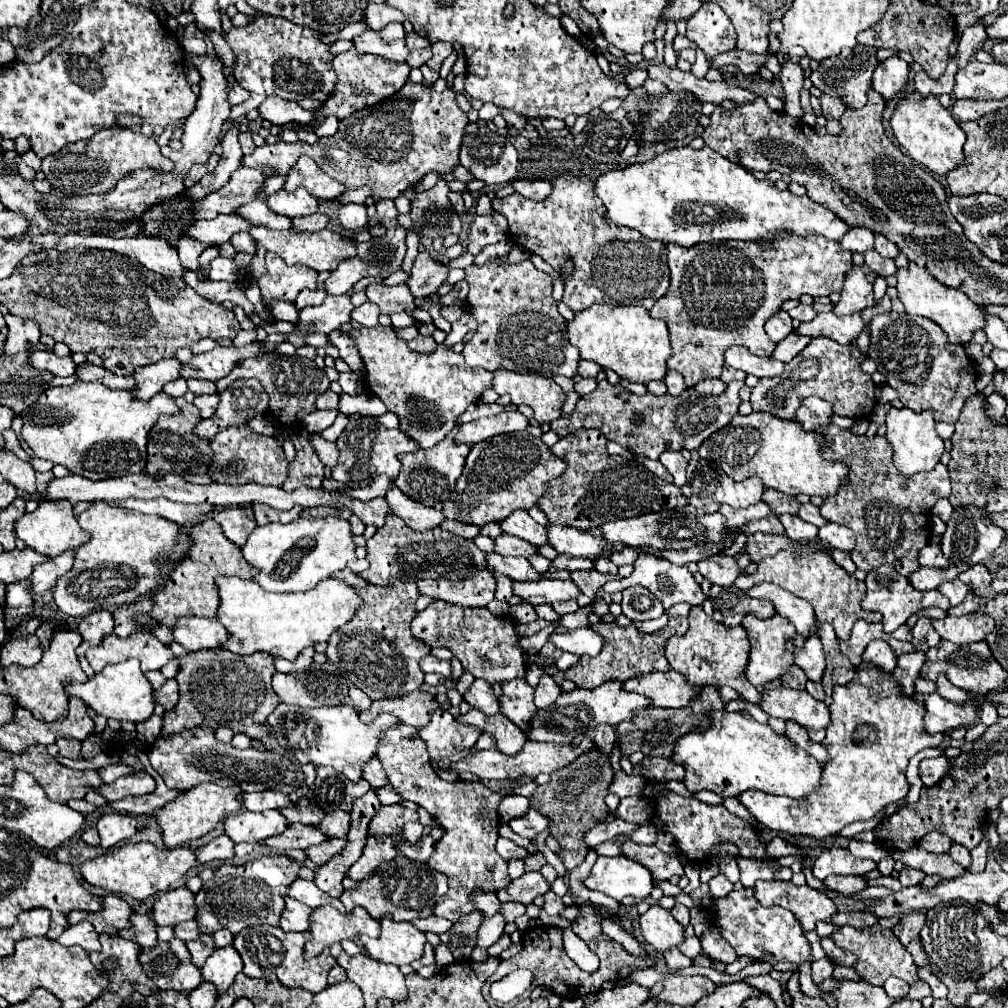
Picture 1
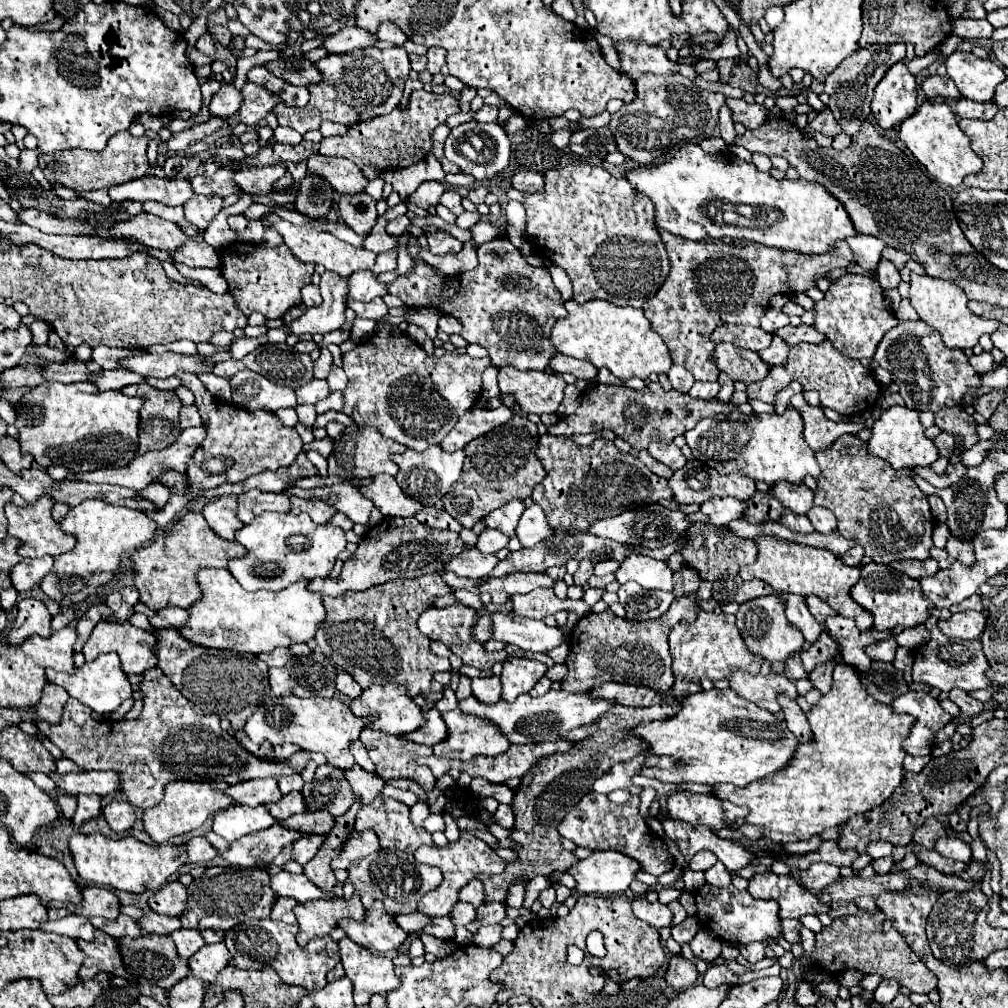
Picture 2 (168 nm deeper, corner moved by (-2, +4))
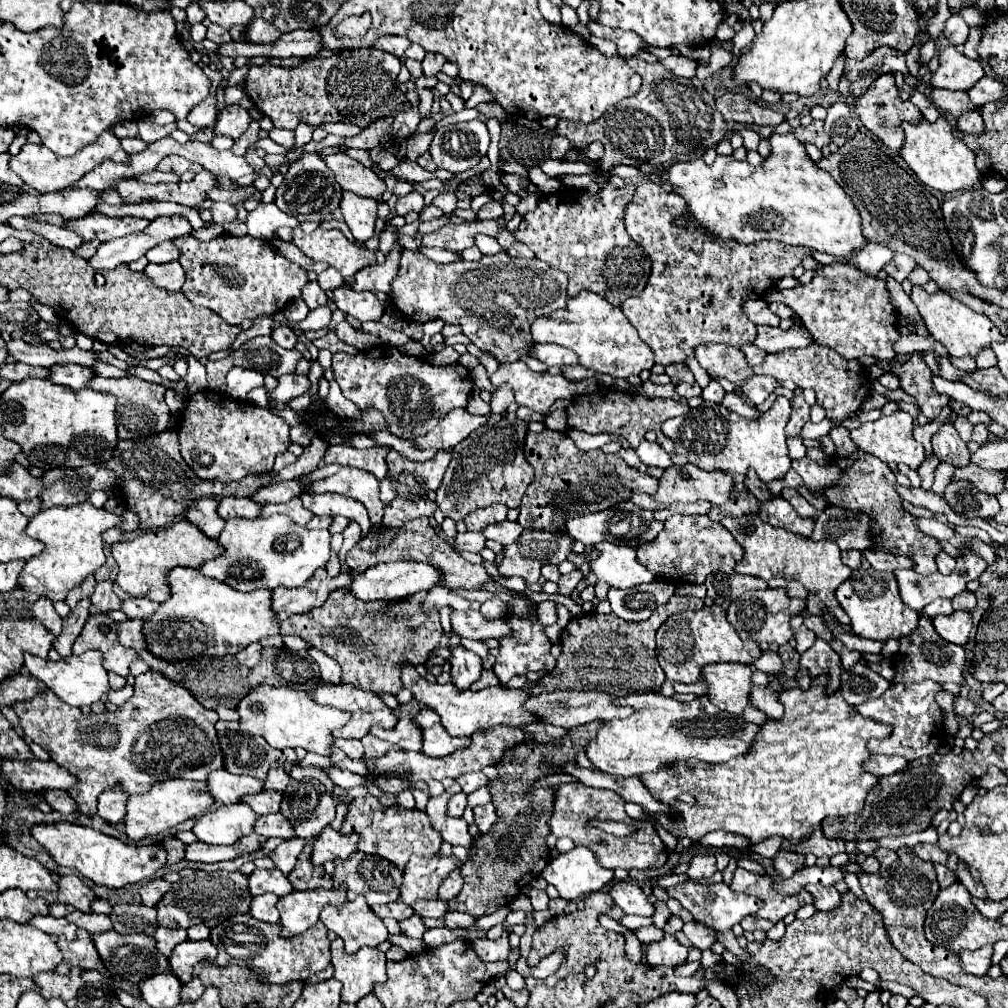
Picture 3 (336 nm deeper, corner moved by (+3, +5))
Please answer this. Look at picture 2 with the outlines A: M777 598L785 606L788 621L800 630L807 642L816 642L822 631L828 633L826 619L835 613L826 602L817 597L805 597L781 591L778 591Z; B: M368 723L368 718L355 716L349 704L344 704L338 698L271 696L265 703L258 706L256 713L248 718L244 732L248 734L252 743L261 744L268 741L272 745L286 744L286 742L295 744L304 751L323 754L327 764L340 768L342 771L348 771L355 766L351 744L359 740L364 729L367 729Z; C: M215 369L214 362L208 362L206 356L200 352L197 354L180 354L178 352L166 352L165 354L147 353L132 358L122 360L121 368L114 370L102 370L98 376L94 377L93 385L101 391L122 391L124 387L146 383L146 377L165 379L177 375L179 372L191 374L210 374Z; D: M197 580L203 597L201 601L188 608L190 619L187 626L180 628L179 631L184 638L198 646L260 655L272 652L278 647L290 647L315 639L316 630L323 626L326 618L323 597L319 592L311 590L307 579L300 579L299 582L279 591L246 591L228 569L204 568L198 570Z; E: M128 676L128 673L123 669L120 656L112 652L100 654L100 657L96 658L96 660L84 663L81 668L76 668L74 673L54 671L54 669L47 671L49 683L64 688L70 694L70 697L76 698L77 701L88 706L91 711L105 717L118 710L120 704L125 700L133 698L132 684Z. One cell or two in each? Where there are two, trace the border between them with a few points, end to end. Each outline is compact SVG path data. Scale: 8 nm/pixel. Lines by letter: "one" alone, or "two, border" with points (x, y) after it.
A: two, border (806, 597), (807, 607), (823, 630)
B: one
C: two, border (121, 368), (134, 370), (147, 376)
D: one
E: one

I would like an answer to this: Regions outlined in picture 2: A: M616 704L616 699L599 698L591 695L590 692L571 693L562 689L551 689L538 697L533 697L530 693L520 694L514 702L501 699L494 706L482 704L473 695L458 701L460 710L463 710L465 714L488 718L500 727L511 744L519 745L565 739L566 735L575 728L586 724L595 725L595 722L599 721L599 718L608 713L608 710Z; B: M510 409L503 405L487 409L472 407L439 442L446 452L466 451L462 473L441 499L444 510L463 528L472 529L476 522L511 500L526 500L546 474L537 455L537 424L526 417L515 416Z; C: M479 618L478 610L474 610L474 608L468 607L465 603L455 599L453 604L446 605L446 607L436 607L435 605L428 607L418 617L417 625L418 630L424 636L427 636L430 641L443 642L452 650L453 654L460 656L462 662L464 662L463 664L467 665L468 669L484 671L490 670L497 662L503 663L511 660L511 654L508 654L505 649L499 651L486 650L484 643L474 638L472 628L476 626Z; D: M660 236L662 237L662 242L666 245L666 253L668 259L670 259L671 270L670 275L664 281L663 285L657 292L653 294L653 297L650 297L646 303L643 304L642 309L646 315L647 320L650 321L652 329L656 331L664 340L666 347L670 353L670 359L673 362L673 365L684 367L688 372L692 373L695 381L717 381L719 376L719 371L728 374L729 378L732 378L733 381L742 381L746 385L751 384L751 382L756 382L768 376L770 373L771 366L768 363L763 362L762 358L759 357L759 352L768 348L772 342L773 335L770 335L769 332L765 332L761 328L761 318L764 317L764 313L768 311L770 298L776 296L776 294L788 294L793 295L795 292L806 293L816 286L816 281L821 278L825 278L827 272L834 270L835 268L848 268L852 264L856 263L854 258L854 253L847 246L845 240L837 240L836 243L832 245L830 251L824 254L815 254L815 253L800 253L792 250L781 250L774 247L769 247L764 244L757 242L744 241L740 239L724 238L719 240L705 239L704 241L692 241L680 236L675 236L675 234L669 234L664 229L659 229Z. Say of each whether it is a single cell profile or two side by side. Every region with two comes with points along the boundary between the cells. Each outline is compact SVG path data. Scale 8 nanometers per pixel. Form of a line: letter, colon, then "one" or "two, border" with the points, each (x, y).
A: one
B: two, border (514, 416), (503, 424), (473, 438), (462, 448)
C: one
D: two, border (758, 353), (730, 341), (722, 341), (712, 352), (712, 357), (719, 370)

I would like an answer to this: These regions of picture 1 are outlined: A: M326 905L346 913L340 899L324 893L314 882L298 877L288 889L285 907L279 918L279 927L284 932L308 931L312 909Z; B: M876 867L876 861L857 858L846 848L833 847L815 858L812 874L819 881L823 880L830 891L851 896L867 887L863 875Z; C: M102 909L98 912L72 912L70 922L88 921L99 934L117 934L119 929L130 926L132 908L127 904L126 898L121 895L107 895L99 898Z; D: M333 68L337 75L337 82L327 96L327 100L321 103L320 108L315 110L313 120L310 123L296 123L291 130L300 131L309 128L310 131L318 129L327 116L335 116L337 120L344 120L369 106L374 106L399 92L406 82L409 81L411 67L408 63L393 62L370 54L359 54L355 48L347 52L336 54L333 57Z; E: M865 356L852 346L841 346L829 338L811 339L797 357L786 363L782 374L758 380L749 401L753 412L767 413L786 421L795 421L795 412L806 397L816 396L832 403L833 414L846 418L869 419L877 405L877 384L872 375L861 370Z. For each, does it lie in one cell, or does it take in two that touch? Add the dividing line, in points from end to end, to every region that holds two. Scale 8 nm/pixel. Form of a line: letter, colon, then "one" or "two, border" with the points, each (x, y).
A: two, border (287, 897), (293, 897), (305, 903), (311, 909)
B: two, border (862, 876), (832, 874), (823, 880)
C: one
D: one
E: one

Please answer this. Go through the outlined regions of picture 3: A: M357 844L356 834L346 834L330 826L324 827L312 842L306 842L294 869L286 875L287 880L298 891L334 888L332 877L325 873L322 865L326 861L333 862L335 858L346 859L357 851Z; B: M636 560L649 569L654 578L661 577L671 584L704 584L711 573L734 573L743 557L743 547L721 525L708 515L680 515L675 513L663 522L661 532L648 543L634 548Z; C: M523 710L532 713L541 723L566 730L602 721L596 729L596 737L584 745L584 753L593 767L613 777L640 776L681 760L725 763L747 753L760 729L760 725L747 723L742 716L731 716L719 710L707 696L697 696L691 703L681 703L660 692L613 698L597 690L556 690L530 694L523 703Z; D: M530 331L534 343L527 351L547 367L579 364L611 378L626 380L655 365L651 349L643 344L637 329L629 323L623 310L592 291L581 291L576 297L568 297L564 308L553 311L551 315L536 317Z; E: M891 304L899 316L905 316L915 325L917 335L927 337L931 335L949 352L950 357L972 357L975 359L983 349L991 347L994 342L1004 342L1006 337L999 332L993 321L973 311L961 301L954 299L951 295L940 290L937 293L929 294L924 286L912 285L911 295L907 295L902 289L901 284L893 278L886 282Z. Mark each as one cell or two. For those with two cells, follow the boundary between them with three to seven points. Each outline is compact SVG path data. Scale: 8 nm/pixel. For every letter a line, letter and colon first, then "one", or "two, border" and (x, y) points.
A: two, border (312, 842), (309, 854), (310, 861), (314, 865), (321, 866)
B: one
C: two, border (613, 698), (612, 701), (617, 705), (628, 705), (631, 712), (626, 717), (602, 721)
D: two, border (534, 342), (553, 342), (565, 346), (574, 354), (578, 363)
E: two, border (910, 295), (909, 297), (930, 334)

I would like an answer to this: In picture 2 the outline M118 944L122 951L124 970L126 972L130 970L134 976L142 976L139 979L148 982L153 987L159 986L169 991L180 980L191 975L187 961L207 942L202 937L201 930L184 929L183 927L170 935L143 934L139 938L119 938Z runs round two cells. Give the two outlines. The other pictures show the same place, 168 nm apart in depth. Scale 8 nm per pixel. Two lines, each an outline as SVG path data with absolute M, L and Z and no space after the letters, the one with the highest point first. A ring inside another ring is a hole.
M183 927L169 936L172 937L173 943L176 945L178 955L184 961L188 961L194 953L207 944L205 938L202 937L201 930L197 929L184 929Z
M143 934L139 938L119 938L118 944L122 951L124 970L126 972L130 970L134 976L142 976L139 979L148 982L153 987L159 986L169 991L180 980L191 975L187 961L180 958L176 945L169 935Z

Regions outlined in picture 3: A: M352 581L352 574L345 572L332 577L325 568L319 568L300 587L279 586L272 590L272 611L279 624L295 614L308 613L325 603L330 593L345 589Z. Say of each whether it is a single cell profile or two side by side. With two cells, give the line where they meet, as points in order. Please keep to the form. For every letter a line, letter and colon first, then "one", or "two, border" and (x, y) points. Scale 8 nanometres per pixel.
A: one

